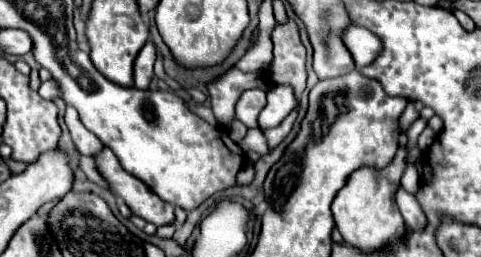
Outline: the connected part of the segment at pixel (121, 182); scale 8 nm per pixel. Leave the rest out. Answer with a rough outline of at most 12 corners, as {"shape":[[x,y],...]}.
{"shape":[[103,147],[95,159],[109,189],[135,215],[155,225],[173,223],[165,203],[117,155]]}

